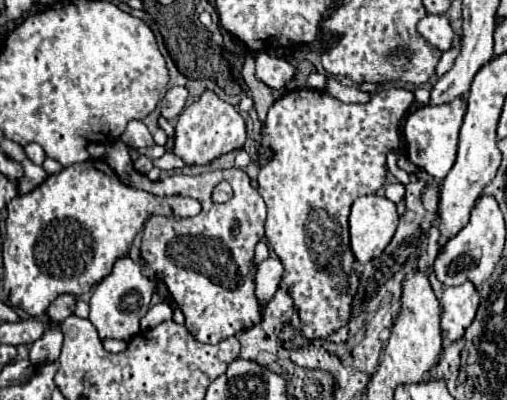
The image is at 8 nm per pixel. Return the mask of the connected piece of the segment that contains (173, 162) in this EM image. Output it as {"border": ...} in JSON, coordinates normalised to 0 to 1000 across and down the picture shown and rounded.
{"border":[[[327,380],[327,385],[320,390],[320,395],[304,400],[304,415],[312,415],[316,425],[339,425],[339,420],[367,420],[363,400],[359,400],[359,395],[351,395],[351,390],[343,390],[339,380]]]}

